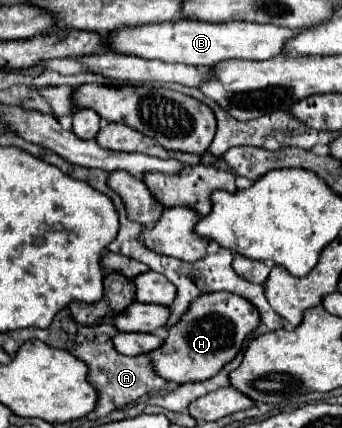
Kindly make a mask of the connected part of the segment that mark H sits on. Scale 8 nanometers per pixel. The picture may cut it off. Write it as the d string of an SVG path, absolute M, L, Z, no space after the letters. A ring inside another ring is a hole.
M225 292L203 294L189 306L185 316L173 328L169 328L165 344L151 352L155 372L177 384L207 380L237 356L243 340L255 328L257 310L253 310L245 298L237 298L235 294Z

